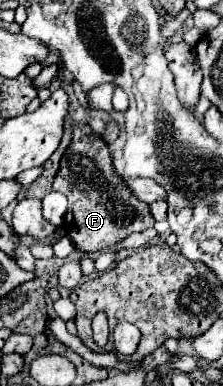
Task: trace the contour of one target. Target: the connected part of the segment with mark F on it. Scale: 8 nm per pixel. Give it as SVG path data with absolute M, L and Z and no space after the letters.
M73 124L73 140L59 162L53 190L67 196L67 212L71 212L69 224L73 228L65 228L65 234L69 236L69 240L73 240L73 246L85 254L105 252L113 244L125 240L129 234L143 232L147 228L153 228L155 224L149 206L133 198L125 182L117 176L105 140L99 138L89 124Z

